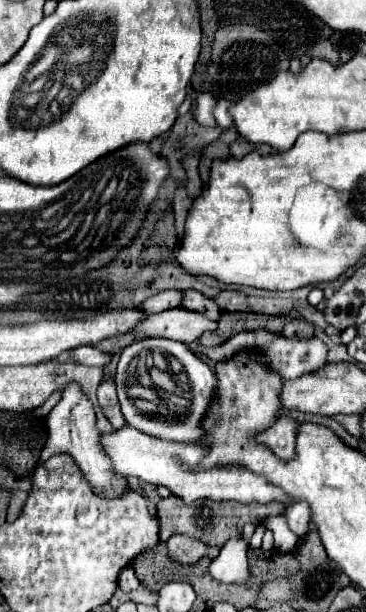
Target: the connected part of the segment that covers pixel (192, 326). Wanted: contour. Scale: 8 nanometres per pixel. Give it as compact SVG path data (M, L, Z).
M167 309L155 315L145 317L131 329L133 339L149 339L149 337L165 337L181 343L193 343L201 337L203 331L217 329L215 321L205 319L187 309Z

